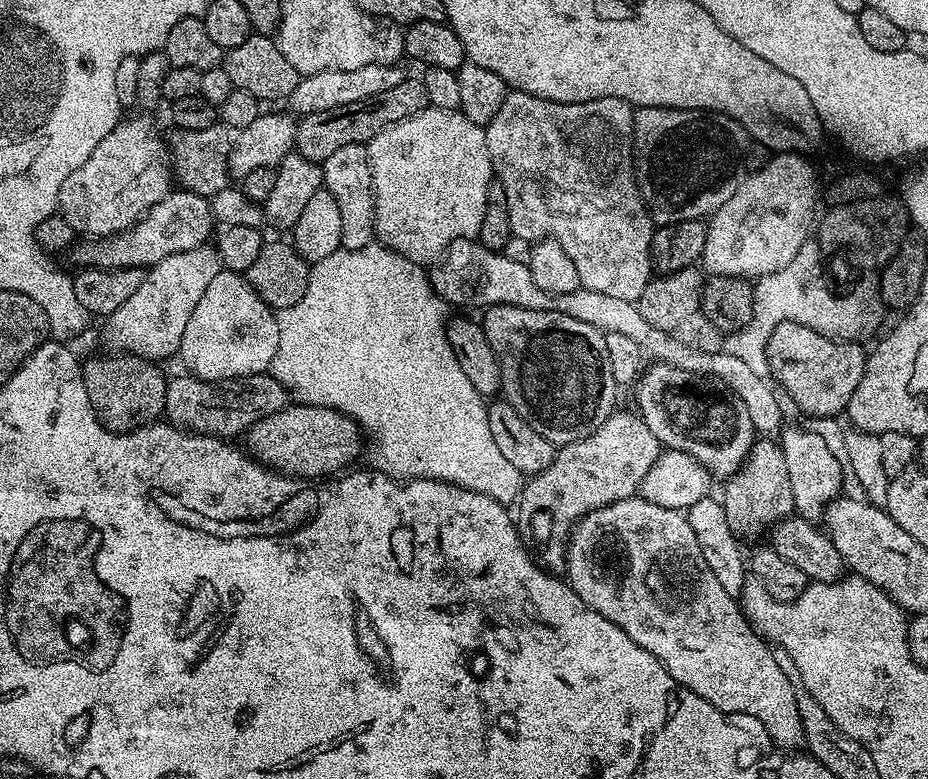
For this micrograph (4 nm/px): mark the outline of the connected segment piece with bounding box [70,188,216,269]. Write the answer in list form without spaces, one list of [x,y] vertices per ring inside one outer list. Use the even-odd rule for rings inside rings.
[[[178,188],[149,208],[134,227],[127,228],[125,232],[116,232],[112,236],[81,239],[71,249],[70,255],[76,266],[147,269],[171,254],[203,247],[209,241],[207,238],[215,224],[211,201],[207,197]]]

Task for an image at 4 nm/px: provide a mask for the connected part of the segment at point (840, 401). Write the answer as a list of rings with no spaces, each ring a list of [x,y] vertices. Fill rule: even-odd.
[[[782,322],[770,334],[766,359],[771,379],[808,416],[836,416],[847,409],[864,373],[865,349],[847,340],[831,340],[798,322]]]

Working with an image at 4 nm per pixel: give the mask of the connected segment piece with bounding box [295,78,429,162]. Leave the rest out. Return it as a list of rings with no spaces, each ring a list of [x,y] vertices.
[[[406,78],[398,86],[384,91],[383,94],[378,94],[372,100],[350,102],[350,106],[338,106],[334,110],[322,110],[318,114],[299,117],[296,125],[295,151],[300,152],[302,158],[310,158],[311,160],[322,162],[326,158],[330,158],[330,154],[334,154],[334,150],[338,150],[338,146],[350,146],[351,144],[367,145],[368,141],[373,140],[386,125],[402,122],[427,107],[429,107],[429,103],[423,83],[419,79],[412,80],[412,78]]]

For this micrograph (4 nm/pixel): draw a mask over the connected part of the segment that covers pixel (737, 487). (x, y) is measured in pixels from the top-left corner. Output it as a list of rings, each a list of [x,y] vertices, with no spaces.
[[[757,438],[752,449],[734,475],[723,481],[724,496],[722,503],[726,510],[726,522],[738,538],[760,536],[773,525],[796,512],[794,490],[790,490],[790,474],[786,471],[786,458],[779,443],[772,438]]]

